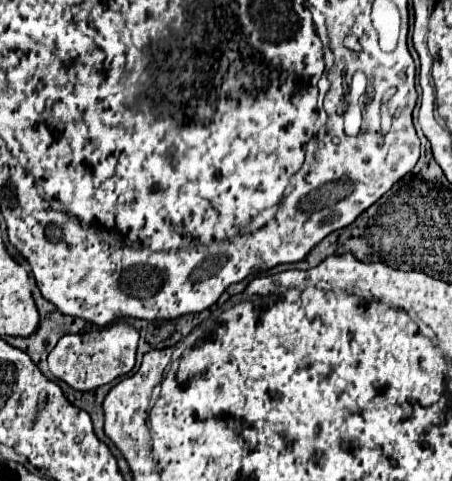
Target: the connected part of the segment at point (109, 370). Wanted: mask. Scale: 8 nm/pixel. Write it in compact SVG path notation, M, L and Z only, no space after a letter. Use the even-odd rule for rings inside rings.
M117 321L101 331L91 331L89 335L65 335L49 353L49 371L53 377L65 381L77 391L91 391L95 387L111 383L121 375L127 375L133 369L137 341L139 333L123 321Z

